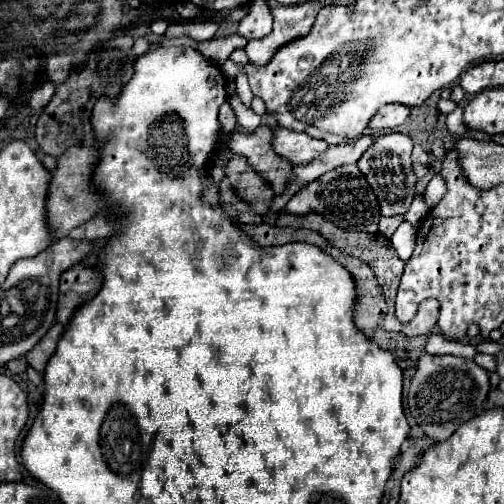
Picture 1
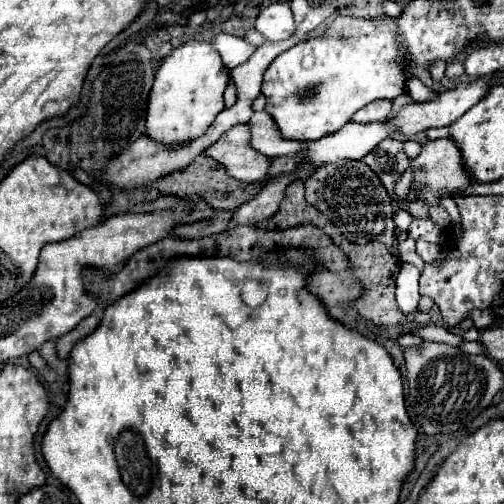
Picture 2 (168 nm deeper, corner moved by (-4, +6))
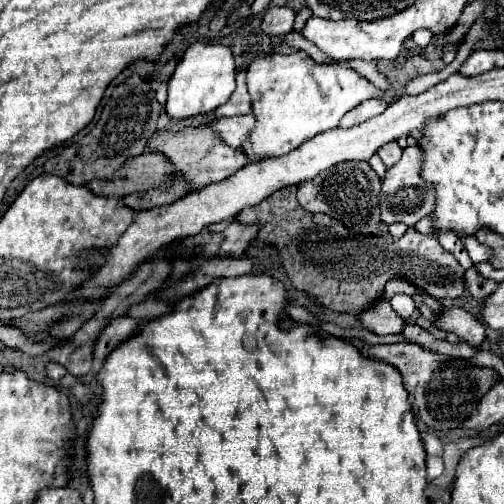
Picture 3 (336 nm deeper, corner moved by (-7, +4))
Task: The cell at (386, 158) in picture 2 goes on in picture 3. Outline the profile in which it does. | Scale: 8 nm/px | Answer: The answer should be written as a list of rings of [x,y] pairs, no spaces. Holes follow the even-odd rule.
[[[388,142],[388,144],[380,146],[378,156],[382,158],[382,162],[384,162],[386,166],[392,166],[392,164],[396,164],[396,162],[400,160],[400,156],[402,156],[402,148],[400,148],[398,142]]]

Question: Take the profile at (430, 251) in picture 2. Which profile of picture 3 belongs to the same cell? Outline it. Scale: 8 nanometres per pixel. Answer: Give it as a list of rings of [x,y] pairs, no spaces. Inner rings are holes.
[[[472,266],[466,272],[466,284],[468,284],[468,292],[478,301],[483,301],[498,287],[498,283],[494,280],[484,278],[476,266]]]

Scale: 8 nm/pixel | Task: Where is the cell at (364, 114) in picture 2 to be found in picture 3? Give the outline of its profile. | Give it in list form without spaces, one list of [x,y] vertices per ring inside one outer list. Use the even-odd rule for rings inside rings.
[[[376,98],[376,100],[366,100],[366,102],[362,102],[360,106],[352,108],[350,112],[346,112],[346,114],[342,116],[342,120],[340,120],[338,126],[342,126],[342,128],[358,126],[358,124],[370,120],[372,116],[378,116],[380,112],[384,112],[386,106],[388,106],[388,104],[386,104],[384,100],[378,100],[378,98]]]

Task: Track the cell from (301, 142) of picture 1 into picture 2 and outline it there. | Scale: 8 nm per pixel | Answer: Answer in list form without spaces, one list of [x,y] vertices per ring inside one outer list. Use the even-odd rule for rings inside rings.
[[[255,112],[253,120],[249,122],[251,126],[251,144],[255,150],[269,158],[279,158],[279,156],[293,156],[305,150],[307,142],[301,140],[285,140],[277,128],[277,124],[271,120],[271,116],[263,112]]]

